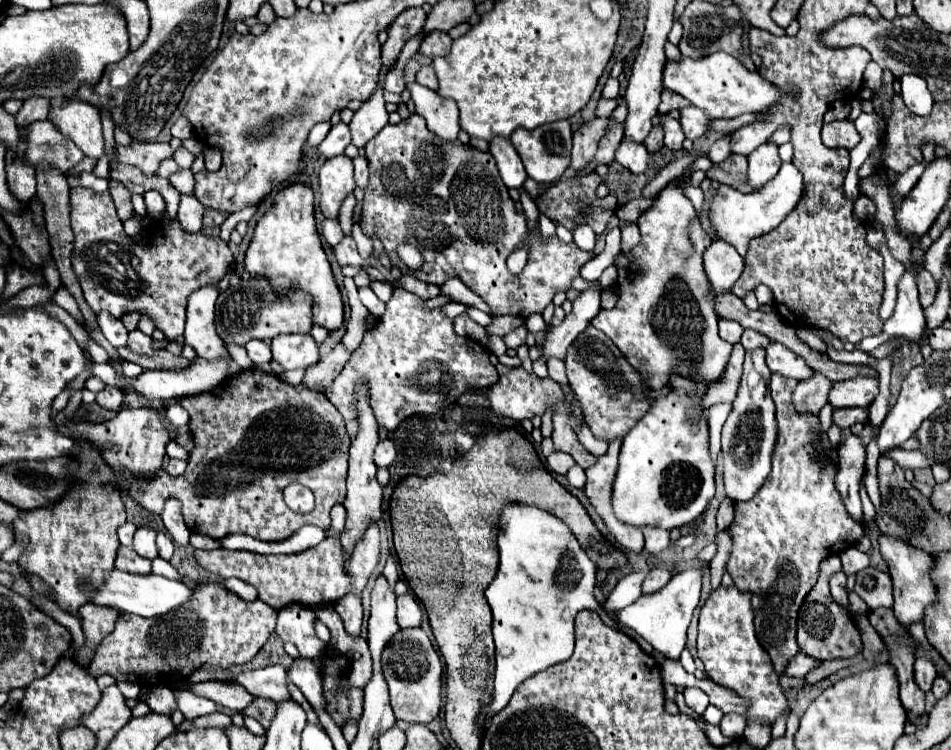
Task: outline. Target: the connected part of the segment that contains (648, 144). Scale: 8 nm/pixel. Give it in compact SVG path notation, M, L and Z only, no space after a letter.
M657 124L657 126L653 126L651 134L647 136L647 140L645 140L645 148L647 148L649 152L655 152L655 150L659 150L661 146L663 146L663 126Z

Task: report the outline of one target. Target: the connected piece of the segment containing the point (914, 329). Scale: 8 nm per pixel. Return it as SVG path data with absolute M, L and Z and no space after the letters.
M905 272L903 278L899 280L897 308L895 308L895 314L885 322L881 336L863 338L859 348L863 352L871 352L877 346L881 346L883 342L887 342L891 336L905 336L913 344L929 346L927 322L925 322L923 306L921 306L919 296L917 296L917 286L915 286L913 272Z

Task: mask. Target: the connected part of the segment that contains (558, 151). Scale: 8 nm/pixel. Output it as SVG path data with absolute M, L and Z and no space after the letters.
M557 120L553 124L543 124L535 130L519 128L511 134L511 142L513 142L515 150L519 152L529 178L533 178L535 182L541 182L541 184L555 184L563 176L563 172L569 168L571 136L573 136L571 122L569 120Z

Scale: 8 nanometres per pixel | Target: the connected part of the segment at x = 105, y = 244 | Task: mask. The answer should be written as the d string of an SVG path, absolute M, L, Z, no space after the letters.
M73 188L71 190L71 226L75 232L75 250L73 250L73 270L77 280L83 288L85 300L95 314L107 310L109 314L121 318L127 312L141 312L149 316L165 334L165 340L173 342L183 336L185 330L185 306L187 298L193 290L201 288L205 282L219 282L227 268L233 264L233 254L229 246L221 238L205 236L201 232L189 234L183 230L179 220L173 220L167 226L155 226L151 236L147 238L145 246L129 238L123 230L123 222L119 220L113 200L109 194L95 194L87 188Z

